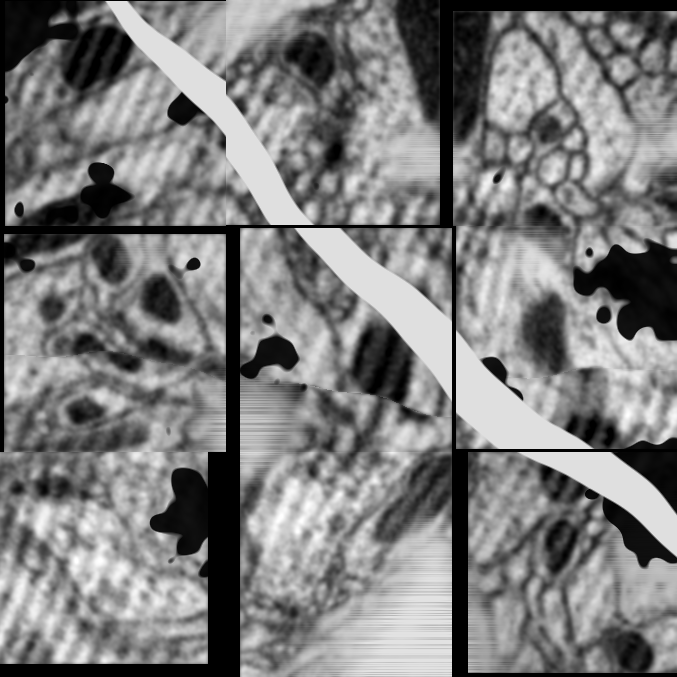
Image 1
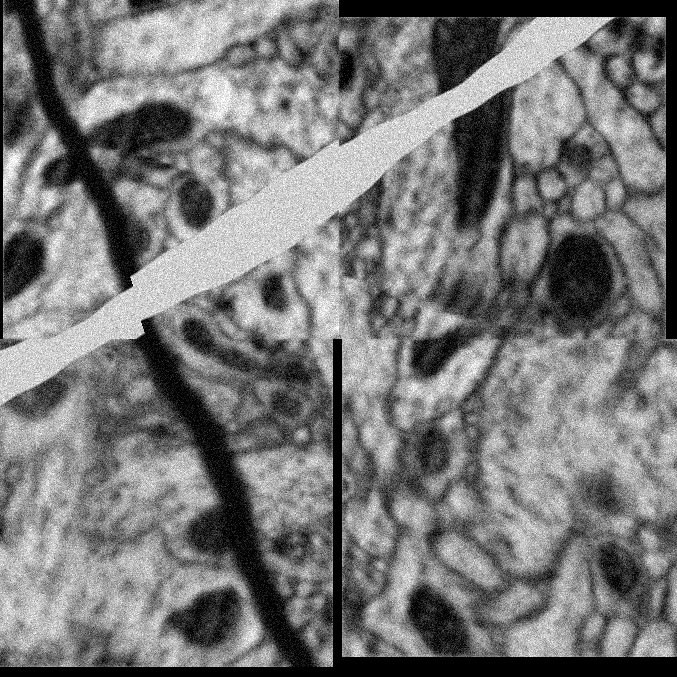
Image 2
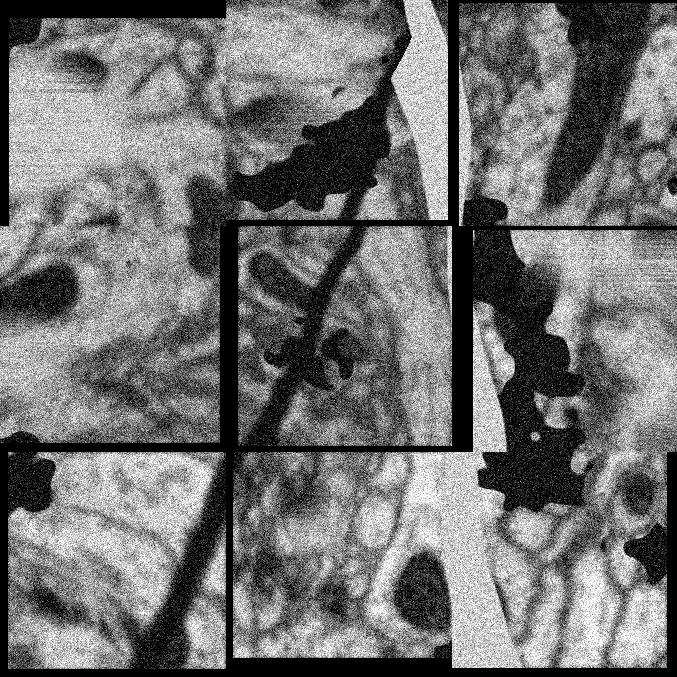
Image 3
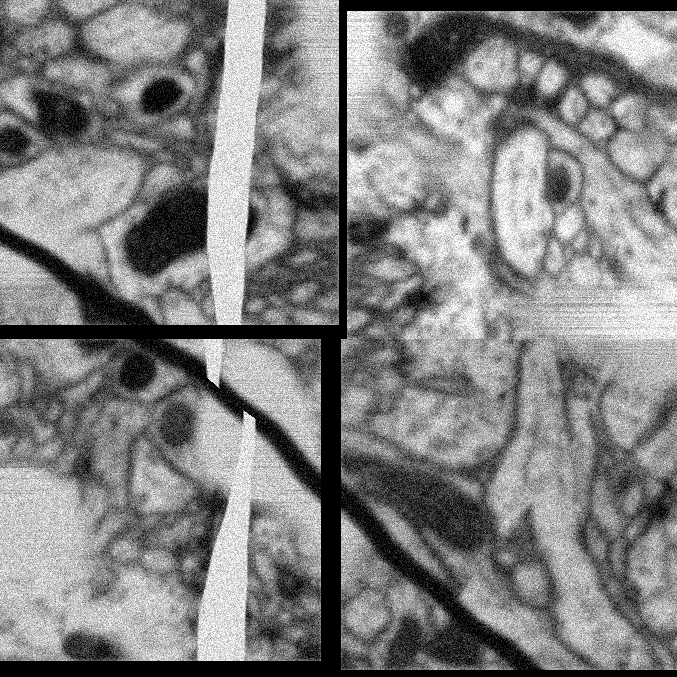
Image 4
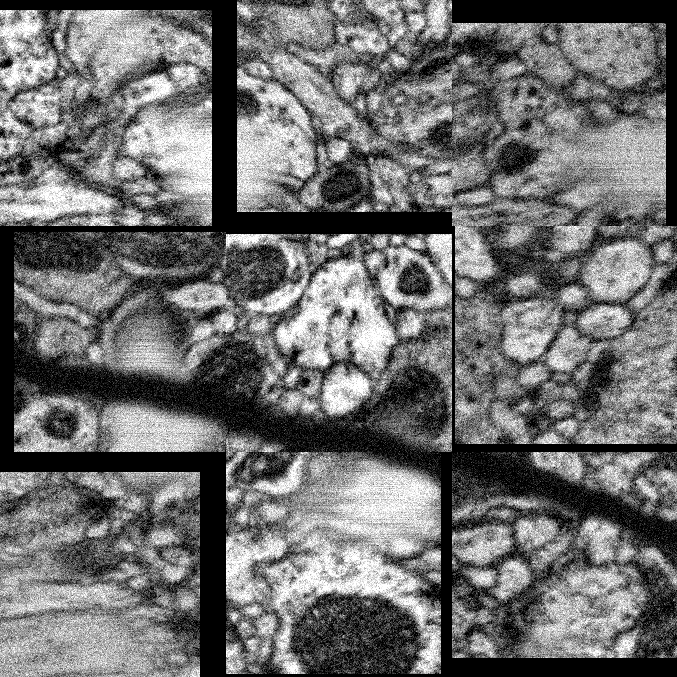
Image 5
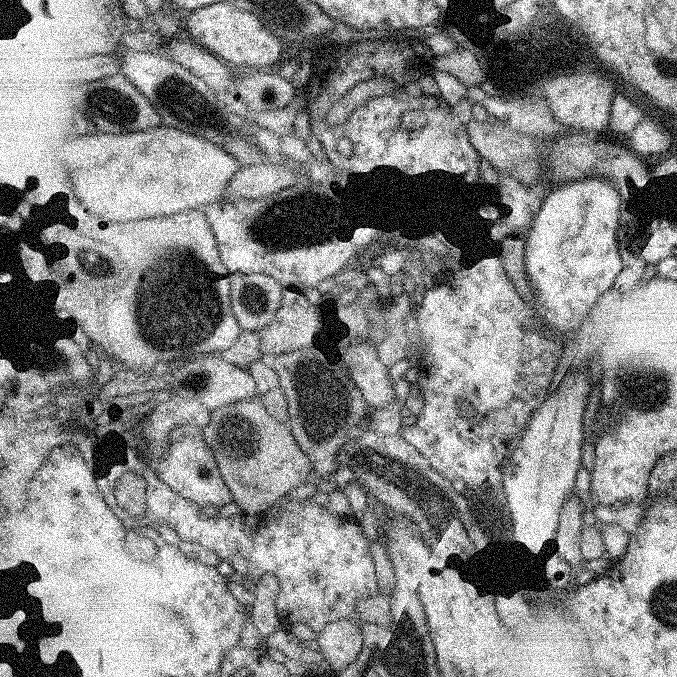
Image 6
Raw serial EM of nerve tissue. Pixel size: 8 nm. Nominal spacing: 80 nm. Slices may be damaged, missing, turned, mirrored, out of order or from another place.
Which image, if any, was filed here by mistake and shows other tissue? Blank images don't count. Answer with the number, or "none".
5

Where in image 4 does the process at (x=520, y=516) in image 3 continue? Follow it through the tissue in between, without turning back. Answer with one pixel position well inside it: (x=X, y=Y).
(x=530, y=580)

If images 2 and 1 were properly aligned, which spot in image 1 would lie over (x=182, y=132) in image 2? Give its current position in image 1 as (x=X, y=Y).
(x=141, y=203)

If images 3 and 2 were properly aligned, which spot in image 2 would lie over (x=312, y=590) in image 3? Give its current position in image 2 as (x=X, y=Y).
(x=320, y=594)

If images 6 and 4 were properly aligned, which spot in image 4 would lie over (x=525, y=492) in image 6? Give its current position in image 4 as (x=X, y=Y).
(x=519, y=498)

